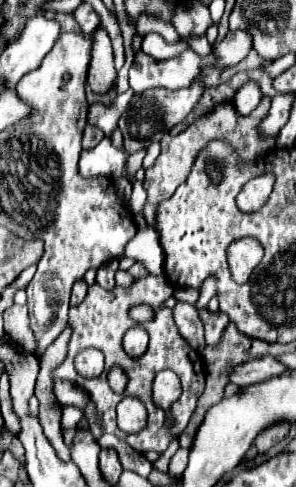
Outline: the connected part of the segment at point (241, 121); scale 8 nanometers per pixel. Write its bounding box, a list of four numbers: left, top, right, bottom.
[144,97,274,225]

